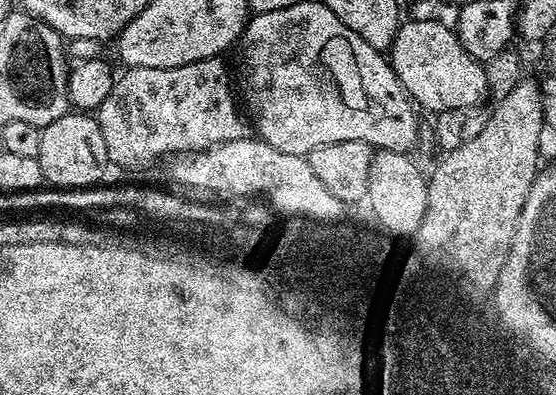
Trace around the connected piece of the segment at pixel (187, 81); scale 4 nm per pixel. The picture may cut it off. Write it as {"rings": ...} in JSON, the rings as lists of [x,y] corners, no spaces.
{"rings":[[[217,57],[181,64],[177,68],[133,66],[124,69],[124,74],[120,73],[115,79],[113,92],[105,96],[105,104],[101,104],[97,112],[101,136],[105,136],[108,163],[112,167],[120,166],[123,170],[139,170],[158,158],[166,160],[172,155],[199,153],[227,141],[248,137],[249,126],[241,113],[240,103],[235,103],[235,94],[231,91],[231,74],[223,61],[222,57]]]}

